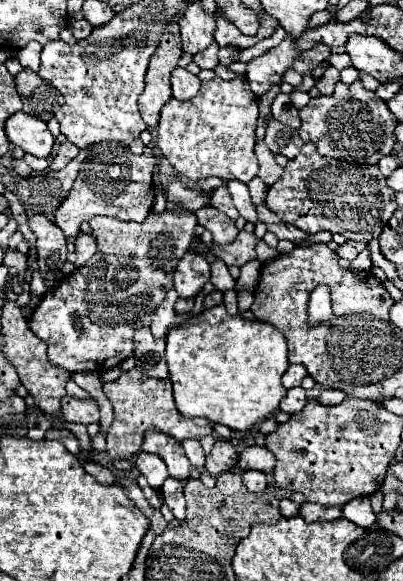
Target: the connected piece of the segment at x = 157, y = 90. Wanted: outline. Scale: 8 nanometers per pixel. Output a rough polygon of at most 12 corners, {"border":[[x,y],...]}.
{"border":[[170,32],[148,64],[146,88],[138,98],[148,128],[172,98],[170,74],[180,44]]}

